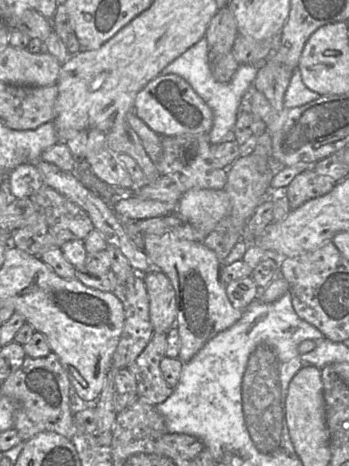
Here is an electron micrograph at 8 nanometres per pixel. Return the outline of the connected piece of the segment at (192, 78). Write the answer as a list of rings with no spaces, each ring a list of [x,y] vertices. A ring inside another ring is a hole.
[[[205,38],[187,49],[179,57],[169,63],[160,75],[176,74],[185,79],[193,90],[203,99],[213,113],[213,123],[208,131],[212,144],[233,140],[233,129],[237,120],[237,113],[244,94],[253,85],[260,65],[241,64],[227,83],[217,81],[208,63],[209,45]]]

